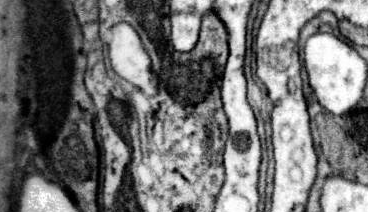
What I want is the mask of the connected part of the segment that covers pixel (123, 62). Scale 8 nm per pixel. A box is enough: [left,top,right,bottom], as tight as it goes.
[109,23,157,95]

